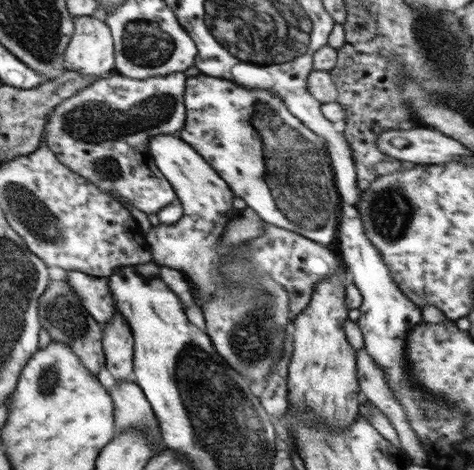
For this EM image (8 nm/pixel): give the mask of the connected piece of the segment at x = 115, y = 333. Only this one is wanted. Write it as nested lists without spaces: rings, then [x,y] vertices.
[[[117,310],[103,326],[102,337],[105,366],[116,382],[135,382],[134,358],[136,344],[132,328]]]

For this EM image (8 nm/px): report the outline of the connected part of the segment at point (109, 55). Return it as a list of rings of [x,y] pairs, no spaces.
[[[74,17],[74,32],[65,52],[70,70],[84,76],[104,76],[114,70],[112,29],[102,17]]]

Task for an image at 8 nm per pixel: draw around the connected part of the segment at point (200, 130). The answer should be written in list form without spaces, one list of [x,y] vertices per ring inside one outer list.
[[[200,73],[199,75],[190,77],[186,83],[185,104],[187,108],[186,127],[183,128],[181,132],[178,132],[177,136],[187,141],[189,146],[198,153],[198,155],[212,168],[217,169],[217,172],[230,184],[230,188],[233,189],[236,197],[242,198],[244,202],[247,202],[247,206],[255,210],[264,222],[285,228],[290,232],[298,232],[298,234],[325,246],[326,244],[330,244],[330,242],[338,236],[341,202],[339,192],[335,185],[334,171],[325,140],[317,134],[314,134],[310,128],[304,126],[299,118],[292,116],[279,96],[276,96],[269,90],[248,90],[247,88],[242,88],[241,85],[236,84],[232,80],[224,80],[223,78]]]

